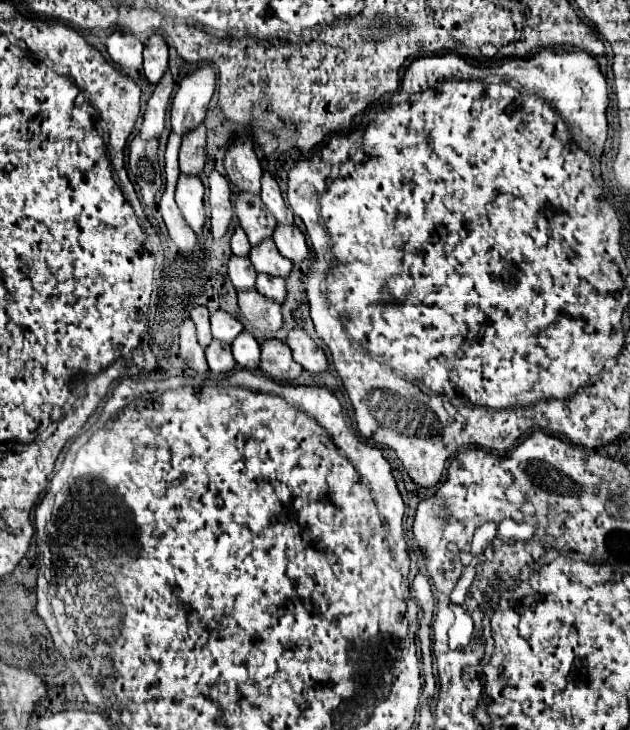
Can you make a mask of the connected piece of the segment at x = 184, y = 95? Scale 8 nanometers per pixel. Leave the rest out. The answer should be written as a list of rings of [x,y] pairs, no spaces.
[[[203,65],[185,75],[171,103],[171,127],[177,135],[185,135],[203,123],[215,91],[215,69]]]

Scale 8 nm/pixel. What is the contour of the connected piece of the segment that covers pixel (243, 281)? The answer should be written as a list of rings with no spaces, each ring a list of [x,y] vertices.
[[[231,255],[229,259],[229,279],[233,281],[233,285],[237,289],[247,289],[247,287],[255,287],[255,277],[257,271],[251,263],[249,257],[239,257],[239,255]]]

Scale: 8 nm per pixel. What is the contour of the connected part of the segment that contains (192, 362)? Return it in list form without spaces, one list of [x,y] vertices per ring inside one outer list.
[[[185,319],[181,325],[181,357],[187,361],[187,365],[199,373],[207,373],[207,361],[205,361],[205,349],[197,341],[195,323],[191,319]]]

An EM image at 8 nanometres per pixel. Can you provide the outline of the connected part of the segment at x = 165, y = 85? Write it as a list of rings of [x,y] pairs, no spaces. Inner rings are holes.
[[[167,69],[163,73],[161,81],[155,85],[153,95],[149,97],[147,107],[145,107],[145,113],[143,113],[141,137],[145,141],[161,135],[163,125],[165,125],[165,115],[167,115],[167,105],[169,105],[171,93],[173,93],[173,77],[171,77],[171,71]]]

